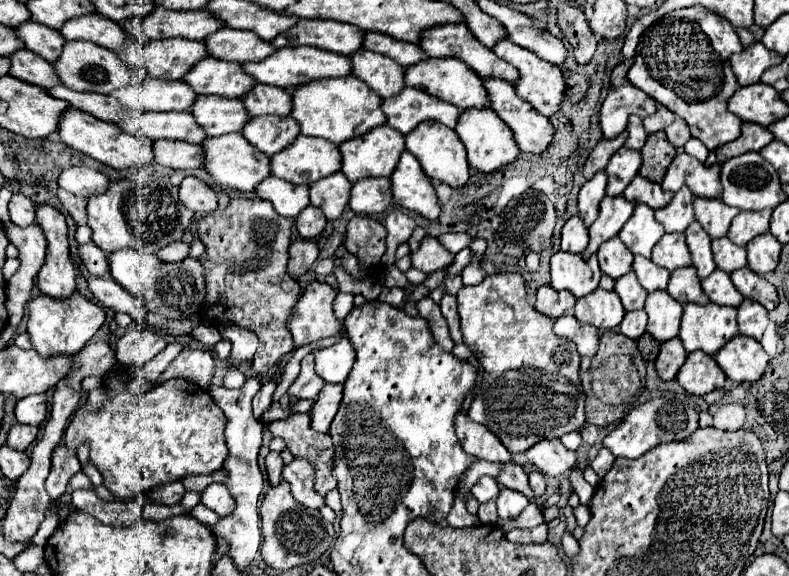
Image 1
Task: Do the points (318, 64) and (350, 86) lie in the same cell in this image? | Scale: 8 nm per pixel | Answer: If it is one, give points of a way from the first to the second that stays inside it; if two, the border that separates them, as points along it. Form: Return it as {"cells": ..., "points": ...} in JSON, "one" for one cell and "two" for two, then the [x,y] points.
{"cells":"two","points":[[292,92],[295,91],[297,87],[301,87],[304,84],[312,83],[314,80],[343,78],[351,75]]}

